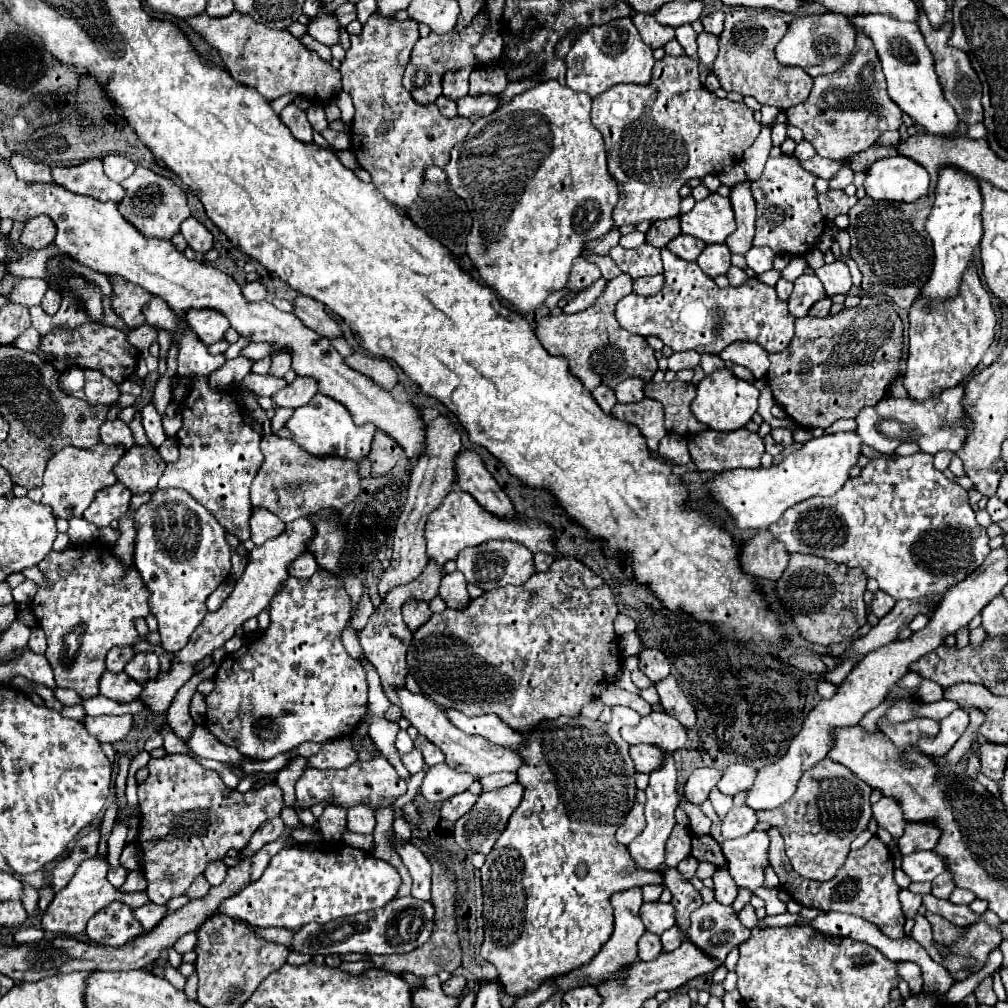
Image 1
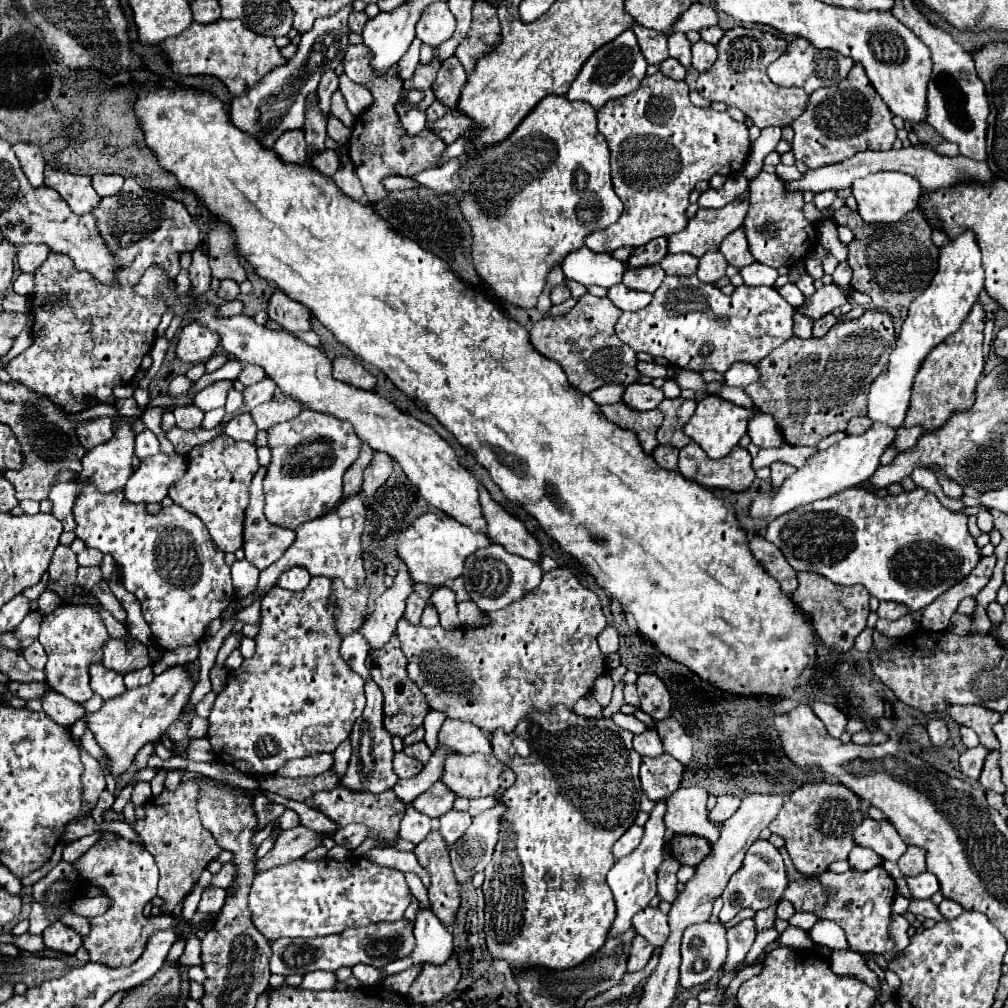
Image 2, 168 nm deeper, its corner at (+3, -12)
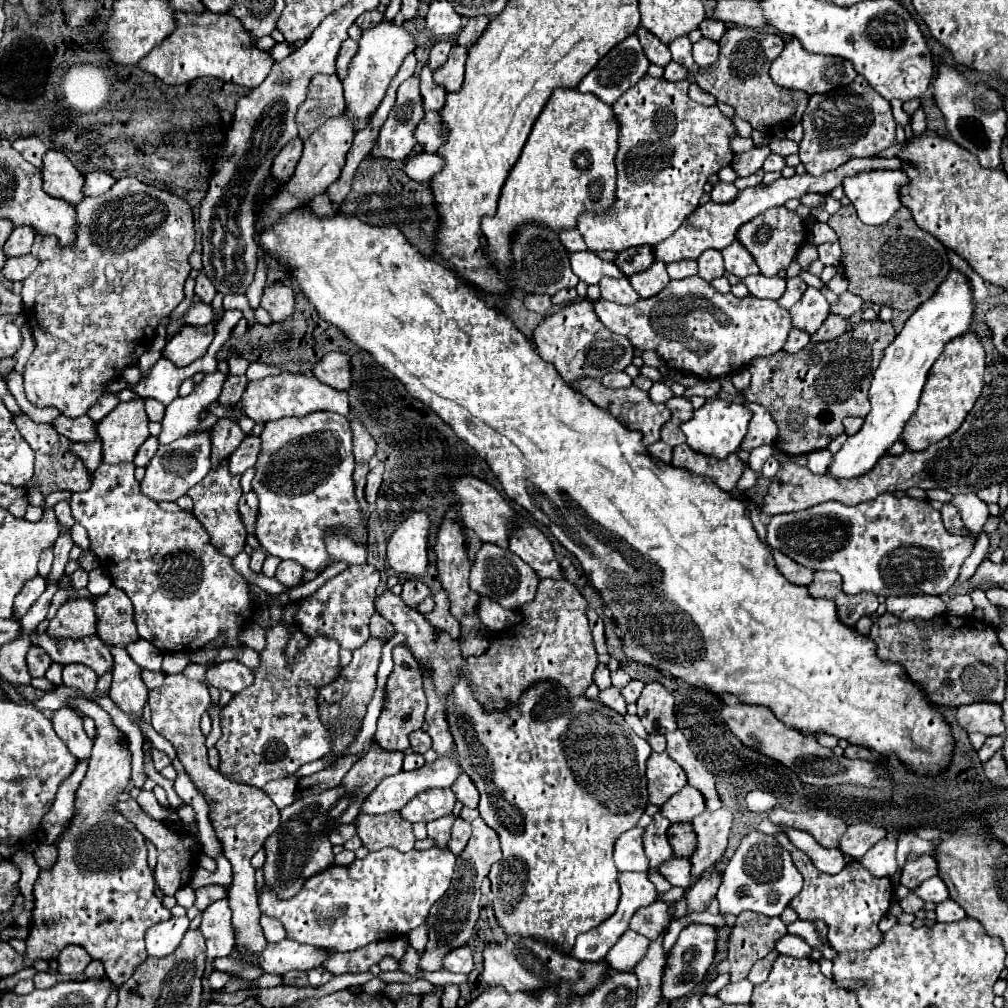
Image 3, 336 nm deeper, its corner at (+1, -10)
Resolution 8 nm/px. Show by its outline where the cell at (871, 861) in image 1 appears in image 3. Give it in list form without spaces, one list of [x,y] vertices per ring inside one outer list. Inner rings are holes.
[[[778,834],[776,840],[790,852],[794,866],[804,876],[804,888],[800,890],[798,898],[790,902],[790,906],[798,912],[800,920],[822,918],[828,924],[828,930],[830,930],[828,940],[836,952],[852,952],[852,950],[864,952],[882,944],[884,934],[880,932],[878,922],[888,914],[888,908],[896,896],[896,890],[890,878],[886,876],[878,878],[858,862],[846,864],[846,868],[838,874],[820,872],[802,850],[790,844],[786,834]]]

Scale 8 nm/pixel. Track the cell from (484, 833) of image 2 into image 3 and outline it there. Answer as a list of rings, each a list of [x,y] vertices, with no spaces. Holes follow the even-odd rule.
[[[476,818],[472,822],[472,836],[462,850],[462,854],[456,858],[454,866],[454,878],[452,886],[446,892],[446,898],[440,898],[432,908],[428,916],[428,944],[426,952],[422,954],[420,968],[422,970],[440,970],[442,968],[442,954],[446,950],[452,950],[454,946],[464,946],[468,938],[472,936],[474,924],[478,920],[478,902],[480,902],[480,884],[488,876],[490,866],[502,858],[498,834],[482,820]]]

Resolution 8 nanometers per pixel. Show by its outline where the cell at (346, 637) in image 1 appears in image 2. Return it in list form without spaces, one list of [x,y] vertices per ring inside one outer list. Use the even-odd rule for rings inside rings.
[[[366,682],[366,708],[362,712],[362,718],[356,720],[354,730],[352,730],[352,756],[348,762],[348,770],[342,776],[344,788],[352,788],[354,792],[364,790],[372,794],[380,794],[384,790],[390,790],[396,782],[398,776],[392,770],[392,736],[384,730],[384,716],[382,716],[382,692],[376,686],[376,682]]]

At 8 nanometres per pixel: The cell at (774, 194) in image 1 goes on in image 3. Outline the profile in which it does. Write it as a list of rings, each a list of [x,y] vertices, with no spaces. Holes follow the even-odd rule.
[[[778,206],[766,214],[760,214],[758,218],[754,218],[754,222],[746,222],[746,226],[738,230],[738,240],[754,256],[756,264],[760,266],[760,272],[766,276],[774,276],[780,270],[786,270],[806,238],[808,230],[804,220],[786,206]]]

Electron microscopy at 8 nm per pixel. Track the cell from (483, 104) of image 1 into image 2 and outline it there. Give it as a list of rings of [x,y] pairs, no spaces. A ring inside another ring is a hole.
[[[454,110],[448,112],[442,120],[436,120],[436,124],[428,124],[428,128],[432,128],[440,136],[440,140],[444,140],[444,144],[452,144],[462,132],[472,128],[472,120]]]

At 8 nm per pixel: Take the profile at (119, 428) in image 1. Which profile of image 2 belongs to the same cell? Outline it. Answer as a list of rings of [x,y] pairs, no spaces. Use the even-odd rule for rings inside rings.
[[[108,416],[80,422],[76,428],[78,440],[86,450],[92,450],[98,444],[104,444],[112,438],[112,420]]]

